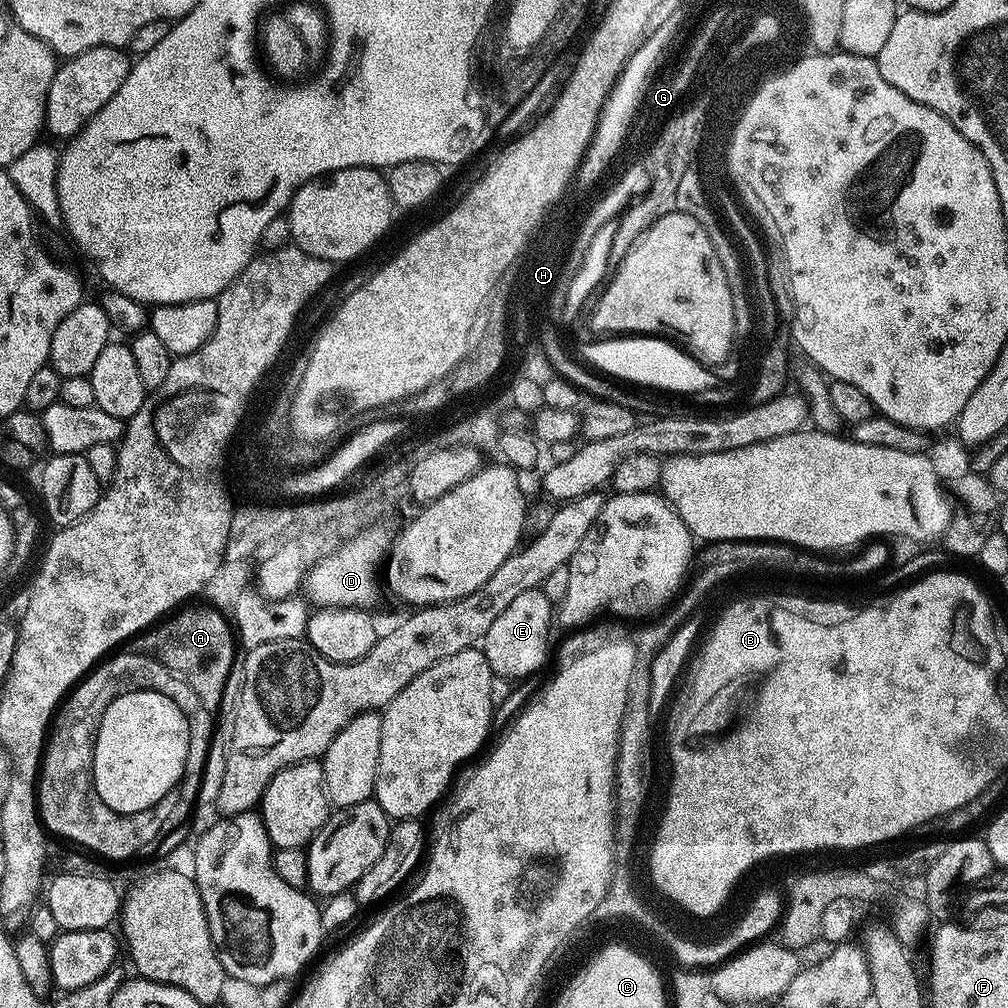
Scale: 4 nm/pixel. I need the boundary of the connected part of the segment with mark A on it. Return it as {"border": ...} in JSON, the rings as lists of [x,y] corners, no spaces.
{"border":[[[186,608],[179,609],[166,621],[145,631],[142,636],[143,649],[149,655],[158,657],[160,661],[190,683],[194,692],[201,698],[206,709],[215,713],[222,702],[228,678],[234,666],[236,636],[226,616],[220,622],[212,618],[184,618]]]}

